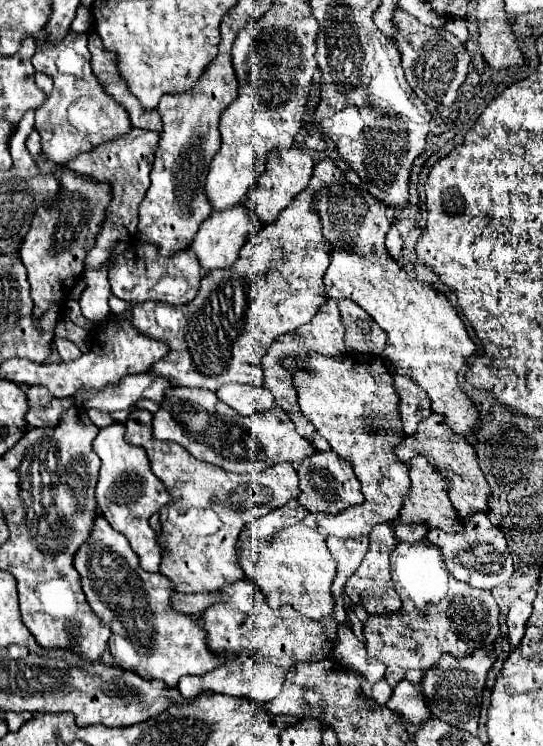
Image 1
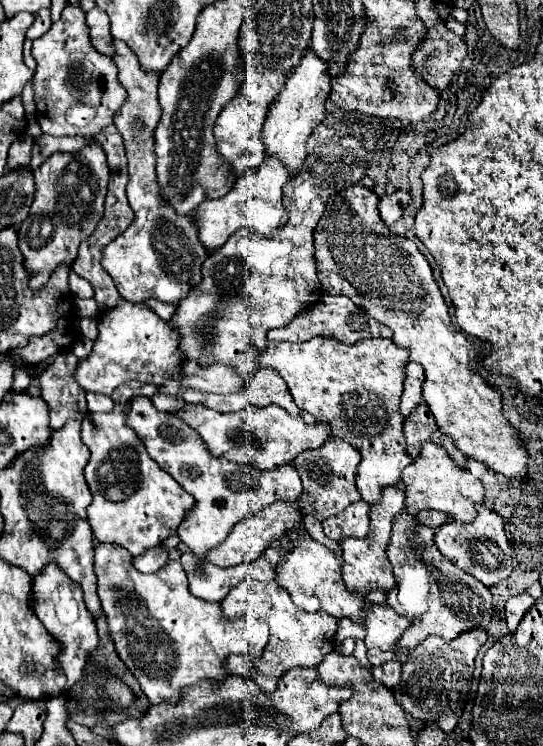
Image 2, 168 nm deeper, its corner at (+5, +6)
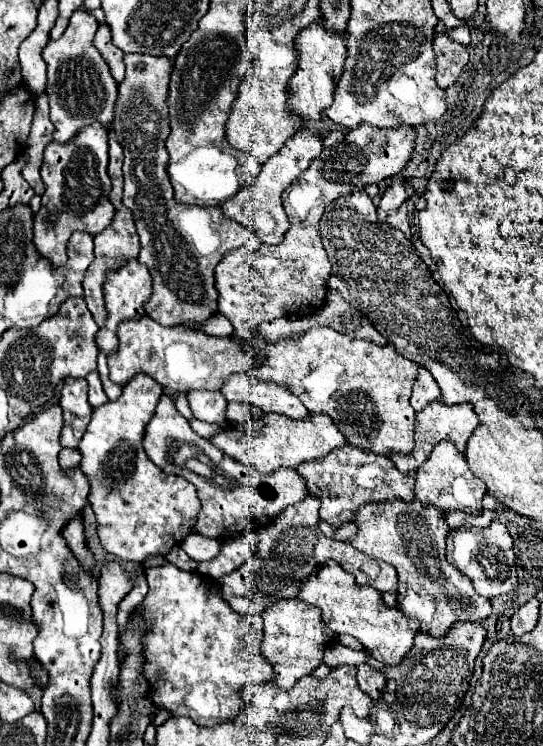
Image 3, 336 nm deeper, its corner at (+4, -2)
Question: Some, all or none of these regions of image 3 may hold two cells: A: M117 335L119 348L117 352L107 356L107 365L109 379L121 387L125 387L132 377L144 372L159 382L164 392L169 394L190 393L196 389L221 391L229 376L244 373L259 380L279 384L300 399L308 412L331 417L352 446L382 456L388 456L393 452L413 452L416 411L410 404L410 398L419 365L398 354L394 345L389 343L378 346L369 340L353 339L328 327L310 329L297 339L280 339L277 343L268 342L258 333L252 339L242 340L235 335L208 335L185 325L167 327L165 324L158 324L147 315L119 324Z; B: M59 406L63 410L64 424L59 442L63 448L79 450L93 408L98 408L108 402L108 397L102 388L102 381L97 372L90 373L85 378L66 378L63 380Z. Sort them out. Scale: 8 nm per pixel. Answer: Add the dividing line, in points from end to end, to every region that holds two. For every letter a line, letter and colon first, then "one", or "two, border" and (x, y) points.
A: one
B: two, border (86, 379), (87, 400), (93, 407)

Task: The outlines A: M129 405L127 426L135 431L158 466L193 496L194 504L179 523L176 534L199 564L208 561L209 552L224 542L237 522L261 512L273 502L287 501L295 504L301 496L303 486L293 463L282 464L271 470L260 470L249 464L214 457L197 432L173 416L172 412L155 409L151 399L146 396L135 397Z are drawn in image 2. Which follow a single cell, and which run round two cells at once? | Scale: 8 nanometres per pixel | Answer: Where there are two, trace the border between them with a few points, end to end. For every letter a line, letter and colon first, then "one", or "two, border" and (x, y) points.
A: one

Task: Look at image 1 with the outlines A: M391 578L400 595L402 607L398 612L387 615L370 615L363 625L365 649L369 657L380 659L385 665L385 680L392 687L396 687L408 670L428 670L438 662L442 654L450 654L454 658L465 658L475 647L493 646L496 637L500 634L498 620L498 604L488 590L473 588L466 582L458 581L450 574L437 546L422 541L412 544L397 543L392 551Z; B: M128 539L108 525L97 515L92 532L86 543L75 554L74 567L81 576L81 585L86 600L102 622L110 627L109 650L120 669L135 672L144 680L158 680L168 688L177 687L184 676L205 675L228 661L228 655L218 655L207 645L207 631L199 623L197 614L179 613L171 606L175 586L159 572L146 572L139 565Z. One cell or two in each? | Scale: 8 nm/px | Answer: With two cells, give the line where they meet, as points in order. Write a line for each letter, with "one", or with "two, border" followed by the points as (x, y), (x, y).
A: one
B: one

